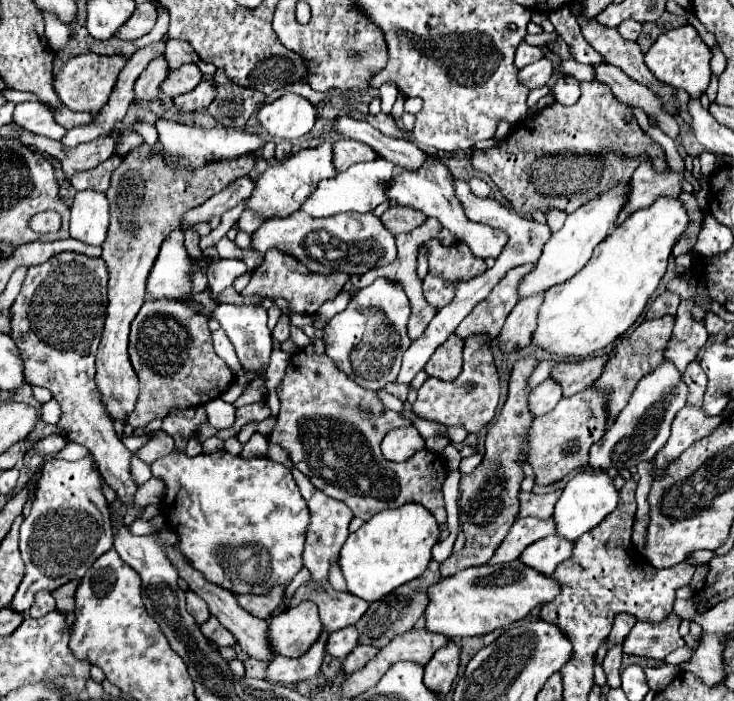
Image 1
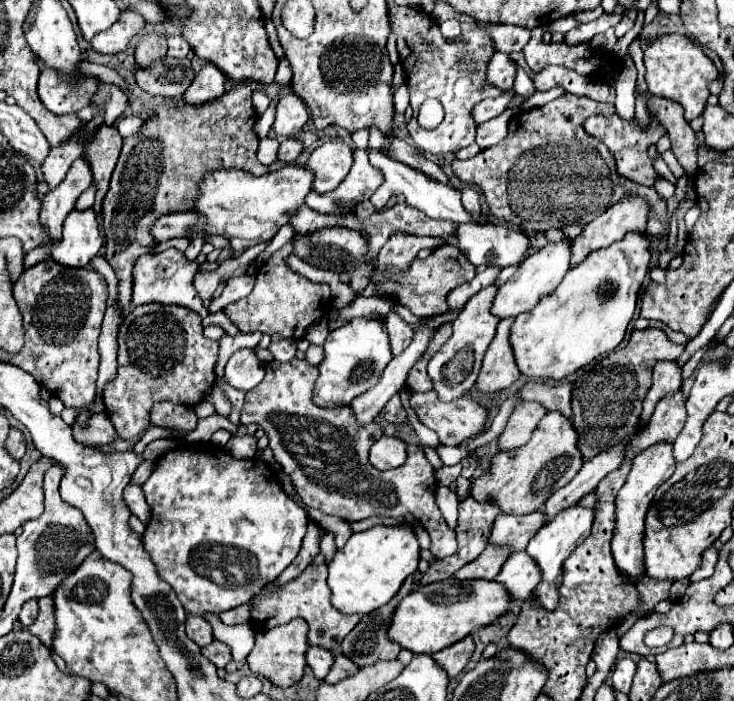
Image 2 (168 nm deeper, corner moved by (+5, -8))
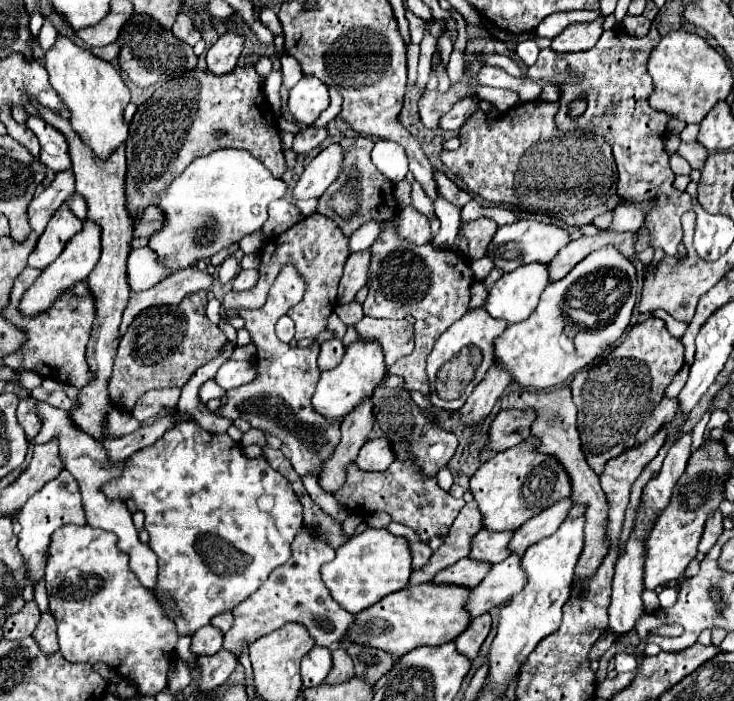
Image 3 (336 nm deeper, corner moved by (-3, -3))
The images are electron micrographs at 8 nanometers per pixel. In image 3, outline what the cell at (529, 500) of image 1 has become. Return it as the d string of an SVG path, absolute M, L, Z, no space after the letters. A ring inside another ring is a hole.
M481 529L477 535L473 535L473 543L471 543L471 551L469 551L469 559L475 561L483 561L489 565L501 563L503 559L507 559L511 553L507 549L509 537L513 537L511 531L503 531L503 533L493 533L487 529Z

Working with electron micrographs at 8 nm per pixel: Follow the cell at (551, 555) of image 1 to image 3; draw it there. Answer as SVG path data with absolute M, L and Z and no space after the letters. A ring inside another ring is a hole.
M511 555L505 561L493 565L489 575L485 575L485 579L471 589L465 609L473 617L489 613L489 609L503 605L507 599L511 599L513 593L519 593L523 585L525 573L521 571L521 559Z

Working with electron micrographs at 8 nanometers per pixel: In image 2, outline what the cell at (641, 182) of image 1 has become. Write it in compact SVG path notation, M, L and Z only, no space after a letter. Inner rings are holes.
M629 194L593 222L589 222L583 232L573 240L573 258L571 264L579 264L593 250L605 248L621 240L627 232L645 232L649 216L649 202L639 194Z

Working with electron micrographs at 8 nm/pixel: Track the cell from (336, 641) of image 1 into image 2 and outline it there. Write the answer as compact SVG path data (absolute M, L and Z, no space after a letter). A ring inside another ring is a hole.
M309 648L307 650L307 664L311 666L313 674L323 680L329 674L329 668L333 664L333 652L327 648Z

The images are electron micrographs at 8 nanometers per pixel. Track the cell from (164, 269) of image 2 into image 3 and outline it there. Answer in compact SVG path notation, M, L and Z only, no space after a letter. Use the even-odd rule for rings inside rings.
M139 247L139 249L129 251L127 283L133 293L145 291L145 289L157 285L159 281L169 277L169 273L171 271L159 263L157 255L149 247Z

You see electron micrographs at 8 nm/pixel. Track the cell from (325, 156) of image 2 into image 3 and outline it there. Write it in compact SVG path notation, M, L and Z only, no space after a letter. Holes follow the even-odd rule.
M337 143L323 149L303 171L293 187L295 199L319 199L341 171L341 147Z

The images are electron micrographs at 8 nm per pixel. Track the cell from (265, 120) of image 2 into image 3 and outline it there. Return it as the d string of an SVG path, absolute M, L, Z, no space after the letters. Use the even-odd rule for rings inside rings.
M289 53L281 55L281 73L283 73L283 87L287 89L291 89L303 77L301 65Z

